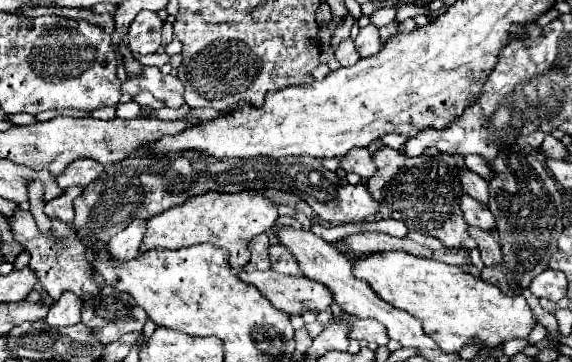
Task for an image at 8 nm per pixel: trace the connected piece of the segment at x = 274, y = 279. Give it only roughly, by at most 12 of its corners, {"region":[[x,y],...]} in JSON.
{"region":[[275,270],[239,272],[287,314],[321,312],[335,300],[325,284]]}

